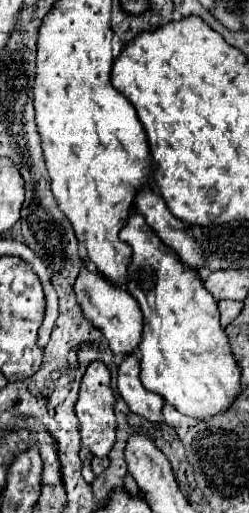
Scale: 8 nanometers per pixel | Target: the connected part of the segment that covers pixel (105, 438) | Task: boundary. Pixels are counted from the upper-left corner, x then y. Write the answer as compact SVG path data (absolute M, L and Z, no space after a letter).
M93 361L81 381L81 391L79 391L79 399L75 405L75 413L79 417L79 429L81 429L81 441L83 447L87 447L95 457L107 457L113 443L115 443L115 415L113 415L113 393L109 387L109 369L99 363Z

